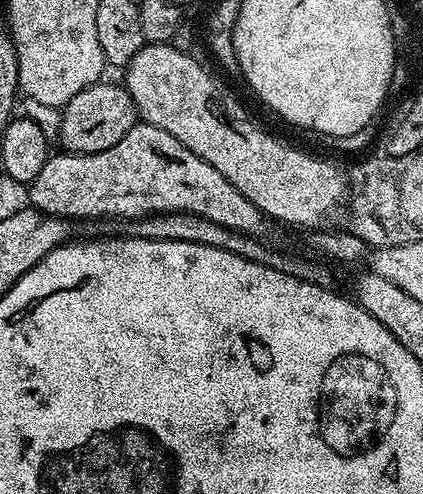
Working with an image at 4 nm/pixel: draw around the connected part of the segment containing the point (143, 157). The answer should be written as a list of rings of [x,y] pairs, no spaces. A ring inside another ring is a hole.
[[[140,120],[126,132],[126,136],[106,151],[93,154],[72,154],[67,152],[53,153],[42,164],[42,172],[34,176],[28,186],[28,200],[33,210],[40,210],[55,218],[128,218],[139,220],[151,218],[154,214],[193,214],[202,216],[222,228],[230,228],[239,234],[253,236],[263,235],[266,216],[218,172],[218,168],[210,168],[206,160],[194,156],[190,148],[178,144],[170,132],[162,132],[154,124]]]

